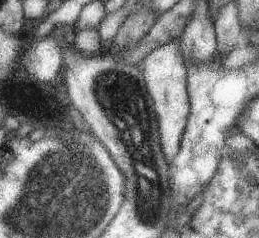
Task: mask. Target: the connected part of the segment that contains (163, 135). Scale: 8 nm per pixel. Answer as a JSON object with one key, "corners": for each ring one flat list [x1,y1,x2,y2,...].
{"corners":[[172,39,162,46,151,50,138,64,146,92,153,102,152,110,156,115,157,137,164,162,169,163,178,152,181,136,189,113,187,78,184,62,179,51,178,39]]}

